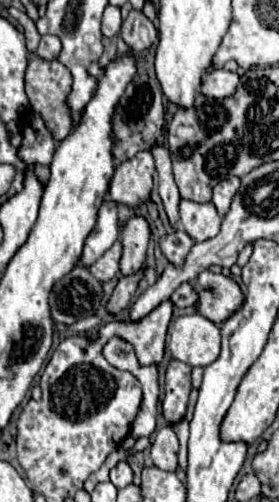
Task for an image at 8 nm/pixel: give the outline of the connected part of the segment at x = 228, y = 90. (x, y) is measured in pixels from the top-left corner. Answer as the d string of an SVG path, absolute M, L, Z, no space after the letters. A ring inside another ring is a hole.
M217 68L213 72L209 72L201 84L201 92L207 98L215 98L215 100L223 100L235 94L239 86L239 74L237 72L229 72L223 68Z

